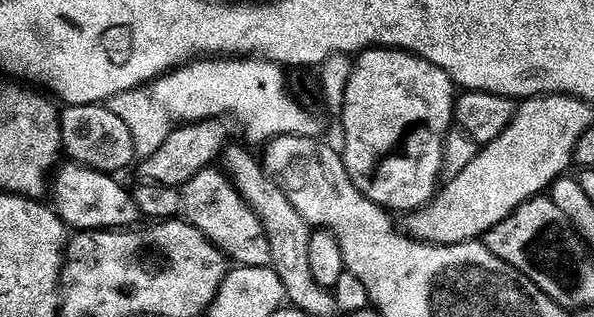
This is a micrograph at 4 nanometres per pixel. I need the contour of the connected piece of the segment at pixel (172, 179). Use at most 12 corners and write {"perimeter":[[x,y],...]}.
{"perimeter":[[224,118],[177,125],[145,160],[146,184],[184,188],[230,146]]}

